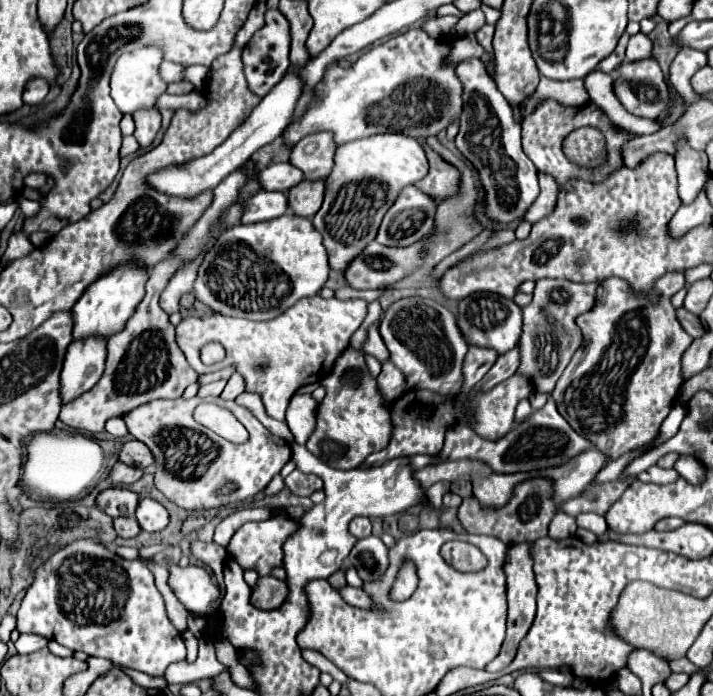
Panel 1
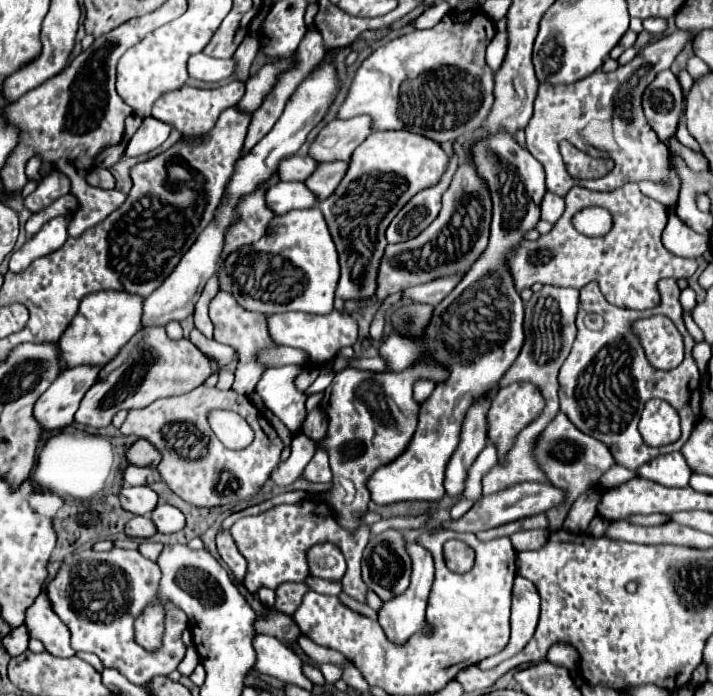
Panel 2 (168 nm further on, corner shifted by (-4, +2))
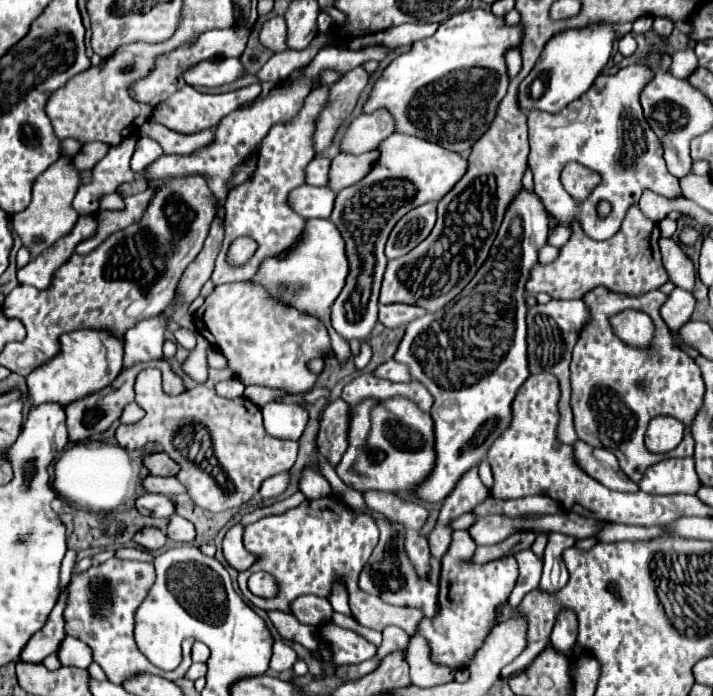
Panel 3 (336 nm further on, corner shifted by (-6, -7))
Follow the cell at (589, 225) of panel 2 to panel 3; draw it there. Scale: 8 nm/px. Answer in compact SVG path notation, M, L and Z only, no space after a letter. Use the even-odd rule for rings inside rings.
M626 66L616 74L598 76L586 94L558 114L540 110L532 110L528 114L528 166L534 174L534 194L538 194L546 210L552 212L560 224L576 220L590 238L608 240L618 232L628 208L640 200L644 190L654 190L668 198L682 196L678 178L668 174L662 158L662 144L646 122L638 102L640 90L650 80L652 72L646 66ZM570 160L598 172L602 178L584 202L576 202L560 182L560 172ZM600 200L608 200L612 204L612 214L606 218L596 214Z

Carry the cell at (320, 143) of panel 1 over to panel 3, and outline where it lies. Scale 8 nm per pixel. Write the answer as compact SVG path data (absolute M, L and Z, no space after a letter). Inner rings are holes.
M376 110L372 114L360 114L352 124L348 126L340 150L342 152L352 152L352 154L364 154L380 146L388 134L392 134L394 128L394 118L388 114L388 110Z

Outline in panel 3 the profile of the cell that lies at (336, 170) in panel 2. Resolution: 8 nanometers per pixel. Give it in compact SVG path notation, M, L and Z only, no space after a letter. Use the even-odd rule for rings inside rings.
M378 150L366 152L366 154L344 154L340 152L330 166L330 188L334 192L352 186L356 182L360 182L360 178L364 178L368 174L368 170L372 170L372 166L376 164L376 158L380 156Z

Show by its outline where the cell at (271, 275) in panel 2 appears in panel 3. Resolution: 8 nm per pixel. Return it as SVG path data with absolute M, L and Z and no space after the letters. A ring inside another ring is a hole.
M308 220L302 240L298 240L288 252L276 258L268 258L262 262L258 274L252 282L262 284L276 298L282 298L286 304L304 310L308 314L318 316L328 326L332 338L332 350L336 362L342 366L350 358L350 346L342 340L330 326L330 306L338 298L344 288L348 276L348 258L344 250L344 240L340 238L340 230L330 220Z

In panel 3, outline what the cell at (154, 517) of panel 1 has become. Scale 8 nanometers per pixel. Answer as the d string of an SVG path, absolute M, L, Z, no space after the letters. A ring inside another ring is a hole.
M174 514L170 518L170 524L168 524L168 538L170 540L176 540L176 542L192 542L194 536L196 536L194 526L186 518L180 518L178 514Z

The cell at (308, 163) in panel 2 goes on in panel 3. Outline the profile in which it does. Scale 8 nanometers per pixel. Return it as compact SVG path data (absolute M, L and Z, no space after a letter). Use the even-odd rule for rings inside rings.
M316 156L306 168L306 182L312 186L328 186L328 170L330 170L330 158Z

